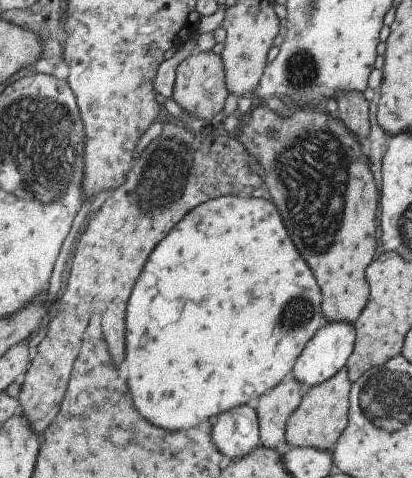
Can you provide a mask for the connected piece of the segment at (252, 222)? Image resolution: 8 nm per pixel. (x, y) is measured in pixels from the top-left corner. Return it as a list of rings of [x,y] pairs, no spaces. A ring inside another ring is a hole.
[[[225,195],[194,208],[194,212],[190,212],[190,216],[186,216],[186,220],[182,220],[182,224],[178,224],[178,228],[174,228],[174,232],[170,232],[170,236],[158,246],[158,252],[150,256],[150,264],[146,264],[146,272],[142,272],[142,280],[138,280],[138,288],[134,288],[134,296],[130,298],[126,324],[128,324],[126,366],[134,402],[148,422],[176,432],[194,428],[196,424],[202,424],[206,420],[216,421],[216,418],[226,412],[243,405],[255,405],[266,392],[274,391],[275,387],[292,374],[306,346],[323,327],[329,324],[329,321],[325,318],[323,295],[317,277],[310,270],[308,262],[302,258],[302,254],[298,252],[298,248],[294,246],[276,204],[264,198]]]

